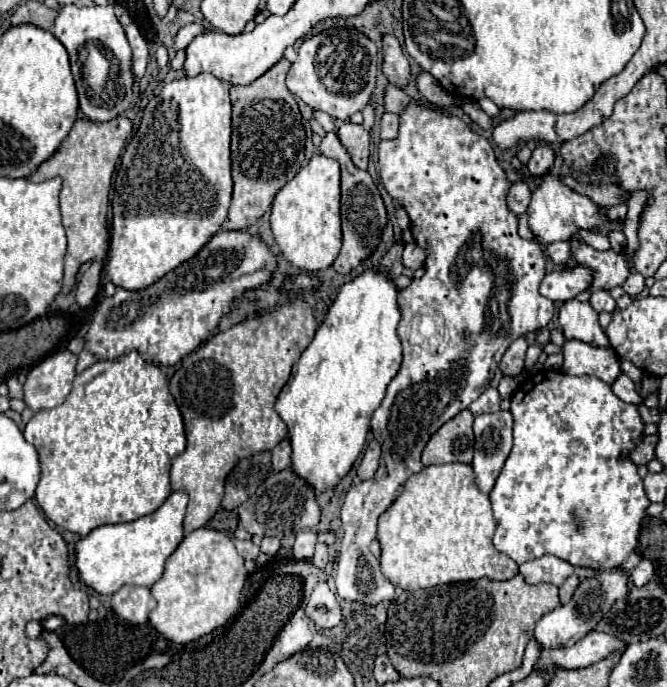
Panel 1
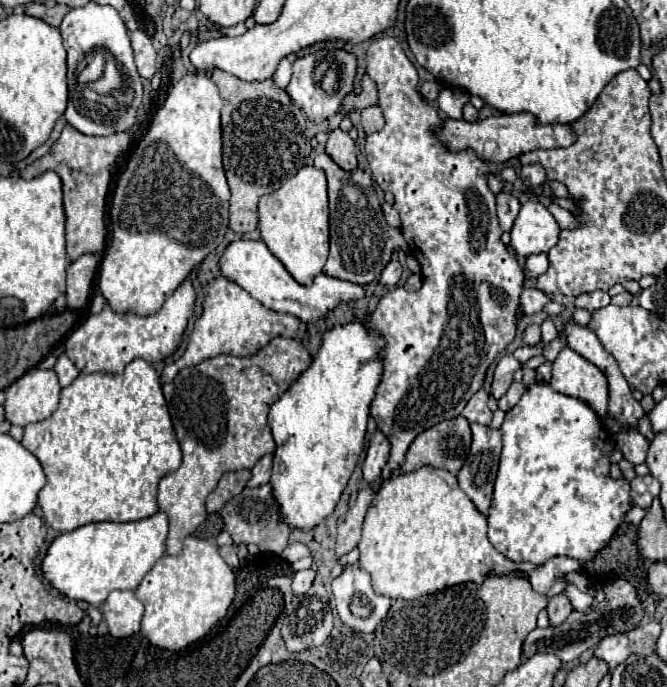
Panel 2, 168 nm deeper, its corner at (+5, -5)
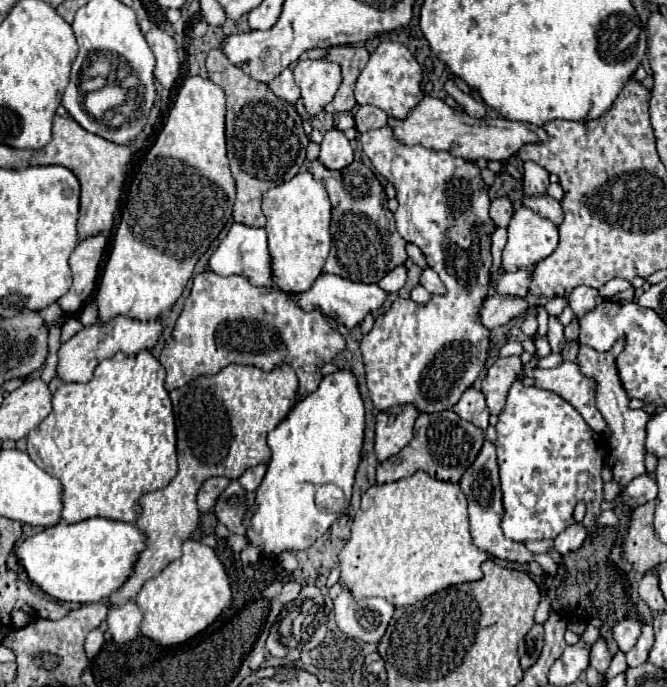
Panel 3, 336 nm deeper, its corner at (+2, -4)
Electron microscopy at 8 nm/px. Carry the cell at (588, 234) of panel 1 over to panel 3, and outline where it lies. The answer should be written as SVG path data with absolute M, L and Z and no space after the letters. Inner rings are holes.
M543 194L543 196L535 196L535 198L523 198L523 204L529 206L531 210L535 210L539 216L549 218L551 222L555 222L557 226L563 222L563 208L557 200L553 200L551 196Z

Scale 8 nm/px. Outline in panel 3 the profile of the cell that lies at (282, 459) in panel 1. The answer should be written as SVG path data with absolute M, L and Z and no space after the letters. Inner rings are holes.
M259 464L259 466L255 466L255 468L249 468L249 470L239 478L239 484L241 484L245 490L255 492L255 490L261 486L261 482L263 482L265 472L267 472L267 464Z

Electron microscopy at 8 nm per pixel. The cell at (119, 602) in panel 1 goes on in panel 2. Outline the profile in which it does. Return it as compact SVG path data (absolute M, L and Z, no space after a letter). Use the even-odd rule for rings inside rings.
M112 591L102 605L102 615L104 615L104 621L106 621L112 637L130 637L130 635L138 633L142 613L144 613L144 605L136 599L134 591Z

